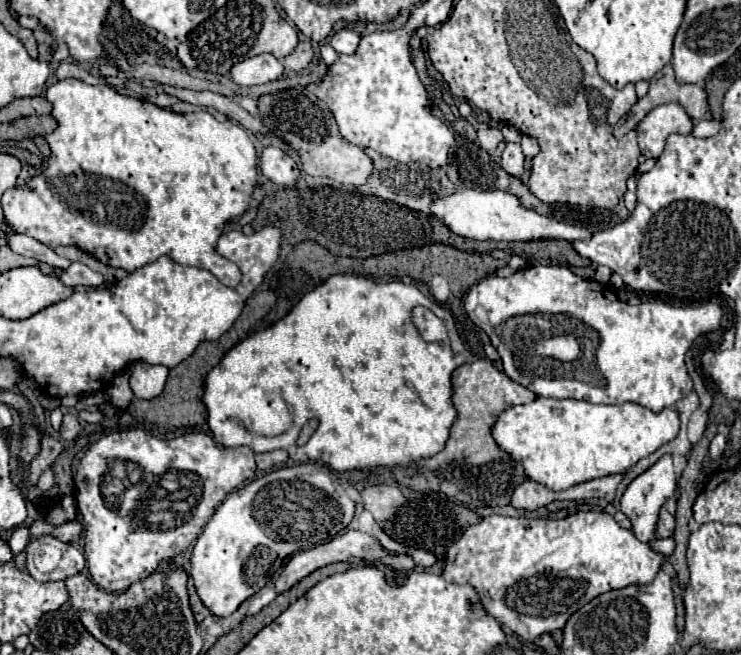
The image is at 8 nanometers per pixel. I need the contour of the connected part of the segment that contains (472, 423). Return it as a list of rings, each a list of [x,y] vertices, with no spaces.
[[[478,359],[474,363],[466,363],[454,371],[454,405],[458,409],[458,417],[452,425],[450,439],[446,447],[434,455],[432,459],[410,463],[406,469],[398,473],[398,483],[422,493],[442,493],[450,501],[458,501],[470,509],[478,505],[502,507],[510,505],[514,489],[526,481],[526,473],[522,463],[514,461],[510,453],[500,449],[492,439],[492,427],[498,421],[500,413],[504,413],[512,405],[530,403],[536,395],[512,381],[506,373],[498,371],[490,359]]]

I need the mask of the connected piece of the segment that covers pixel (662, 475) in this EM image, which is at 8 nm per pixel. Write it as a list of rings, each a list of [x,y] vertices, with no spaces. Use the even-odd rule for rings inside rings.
[[[666,455],[656,465],[652,465],[648,471],[644,471],[642,475],[638,475],[628,485],[628,489],[624,491],[622,501],[620,501],[620,509],[630,519],[632,531],[634,531],[634,535],[642,543],[650,543],[654,539],[656,525],[658,525],[658,511],[664,505],[664,501],[672,497],[674,489],[676,489],[676,483],[674,483],[674,471],[672,471],[672,457]]]

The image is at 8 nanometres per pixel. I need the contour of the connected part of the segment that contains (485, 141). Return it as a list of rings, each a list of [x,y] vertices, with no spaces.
[[[484,127],[478,131],[478,143],[482,149],[486,149],[490,155],[496,151],[498,143],[504,141],[504,135],[500,129],[494,129],[494,127]]]

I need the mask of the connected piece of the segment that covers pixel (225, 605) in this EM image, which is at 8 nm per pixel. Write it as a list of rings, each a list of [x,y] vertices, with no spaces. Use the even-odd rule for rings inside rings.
[[[320,461],[274,469],[246,483],[244,487],[238,487],[234,493],[230,493],[230,497],[226,497],[226,501],[222,501],[222,505],[218,505],[216,513],[192,549],[190,575],[202,603],[218,617],[232,615],[244,599],[252,597],[268,583],[288,555],[318,547],[340,535],[354,519],[354,509],[354,501],[340,489],[334,473]]]

